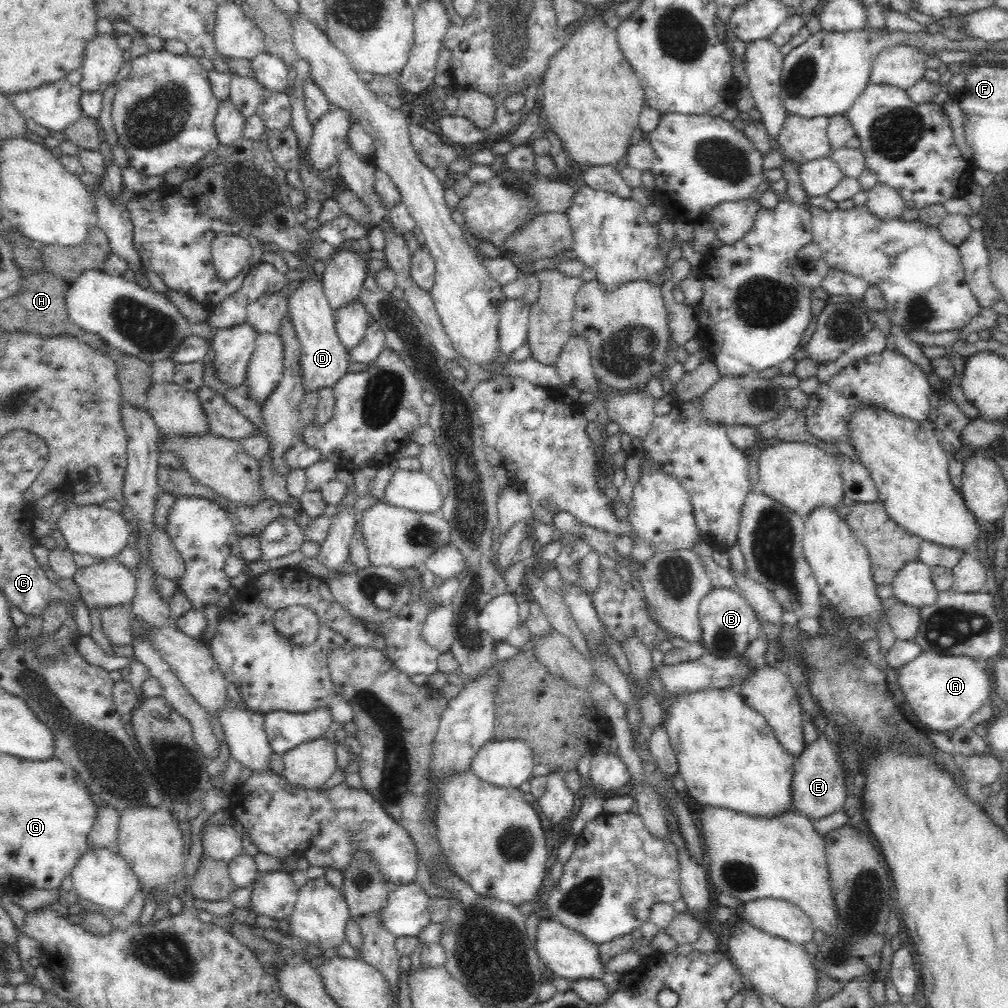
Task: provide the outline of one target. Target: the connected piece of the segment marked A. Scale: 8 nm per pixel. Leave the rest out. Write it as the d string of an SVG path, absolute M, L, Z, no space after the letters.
M921 652L918 658L908 662L906 666L900 667L898 672L899 684L906 700L917 714L920 722L930 728L931 731L944 732L946 730L946 732L950 732L950 730L960 728L962 724L970 723L972 714L986 705L990 694L992 694L990 676L986 674L984 668L978 668L976 662L968 656L938 656L938 654Z

